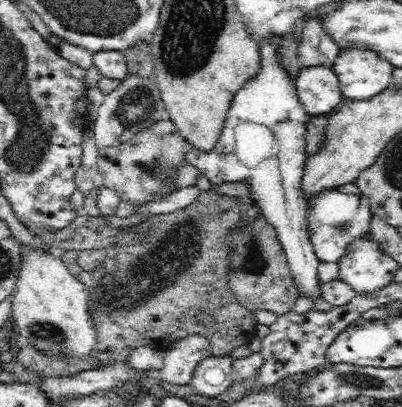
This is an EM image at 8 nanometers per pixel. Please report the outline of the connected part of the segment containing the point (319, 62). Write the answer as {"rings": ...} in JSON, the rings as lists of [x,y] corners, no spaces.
{"rings":[[[321,16],[305,18],[302,37],[299,41],[299,60],[302,67],[326,66],[333,69],[335,58],[341,48],[328,34]]]}

